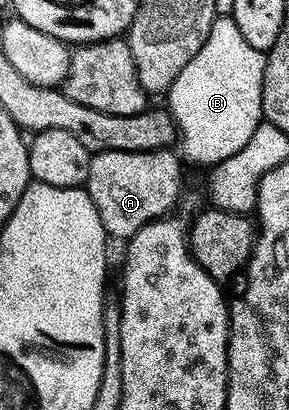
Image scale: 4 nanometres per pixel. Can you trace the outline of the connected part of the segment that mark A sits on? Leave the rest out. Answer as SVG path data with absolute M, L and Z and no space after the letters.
M172 150L163 151L98 151L90 161L90 173L87 190L95 209L99 213L99 221L103 221L106 236L113 235L120 241L128 241L143 225L156 219L166 218L169 211L177 203L181 195L181 163L173 156Z

